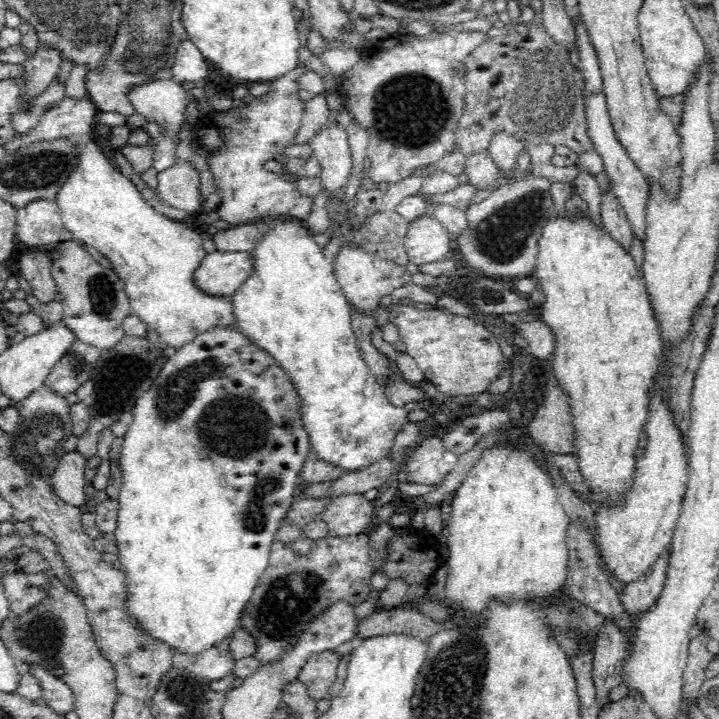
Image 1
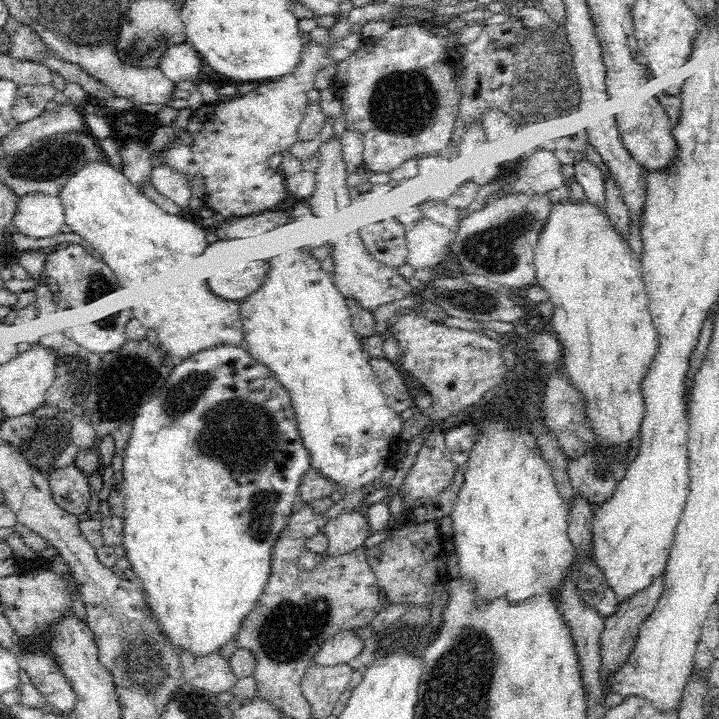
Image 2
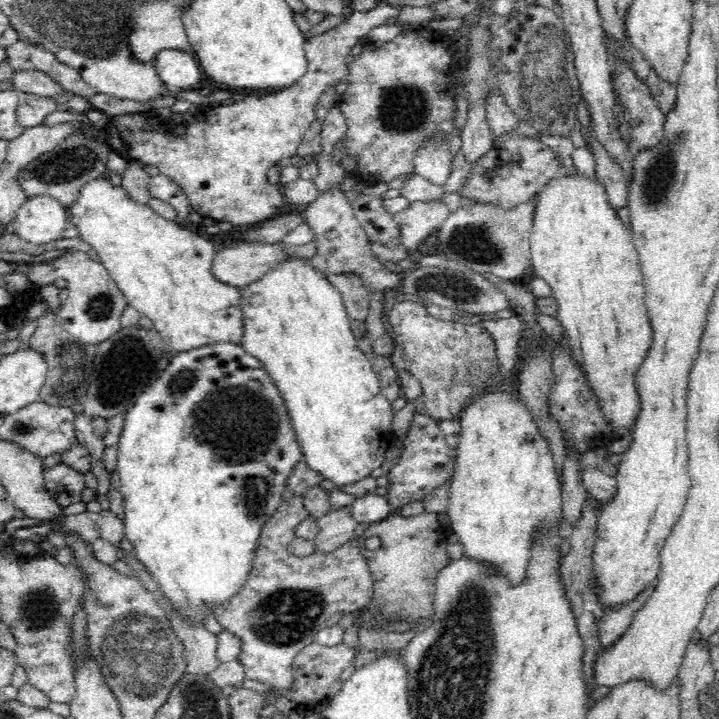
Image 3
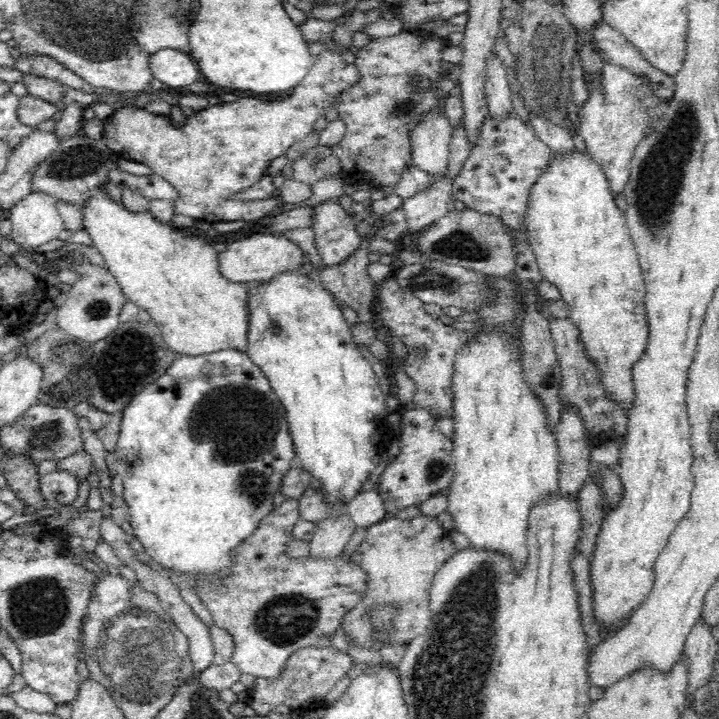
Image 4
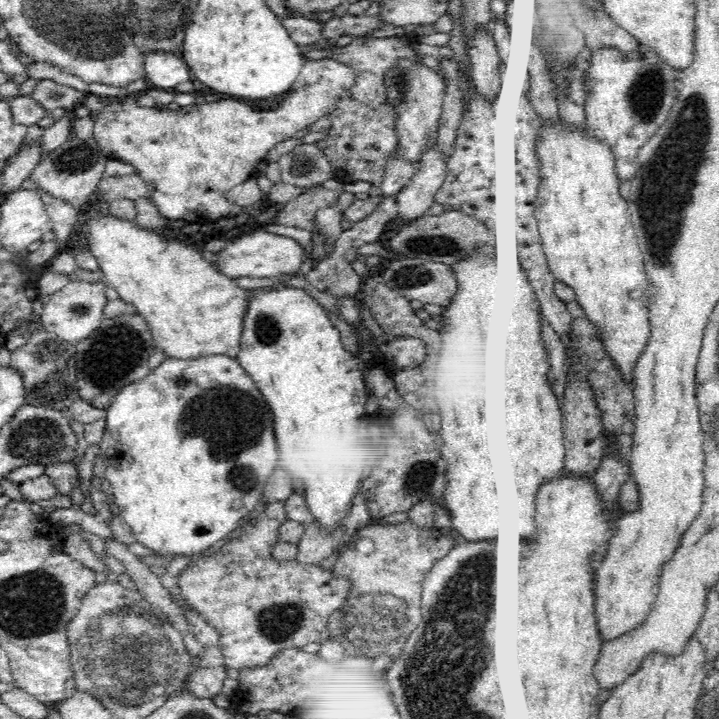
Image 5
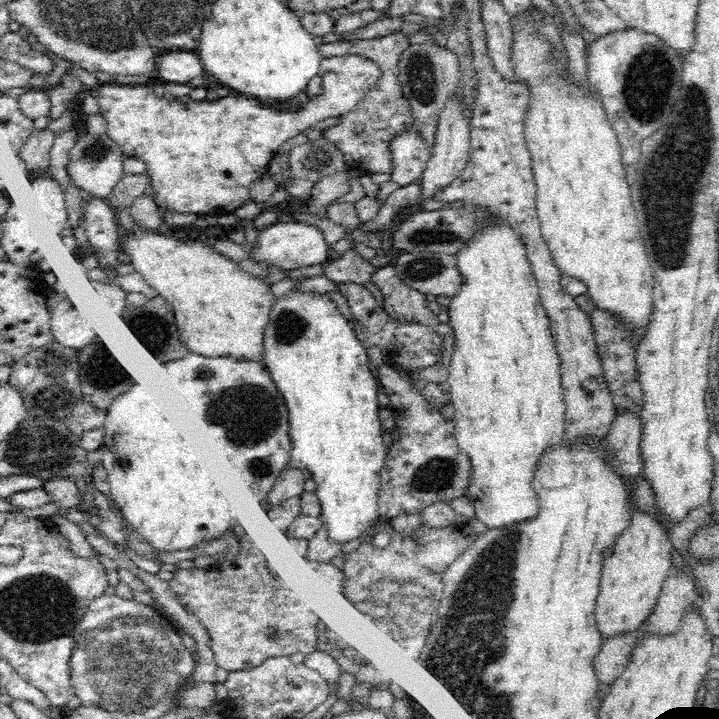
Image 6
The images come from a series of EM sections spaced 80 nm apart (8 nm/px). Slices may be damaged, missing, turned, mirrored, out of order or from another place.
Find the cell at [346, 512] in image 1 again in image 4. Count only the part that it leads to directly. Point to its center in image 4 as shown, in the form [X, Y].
[333, 534]

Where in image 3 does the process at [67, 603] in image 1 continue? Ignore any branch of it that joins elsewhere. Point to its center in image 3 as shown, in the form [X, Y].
[95, 707]

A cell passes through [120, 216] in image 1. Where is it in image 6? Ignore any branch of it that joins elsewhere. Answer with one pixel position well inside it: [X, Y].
[219, 310]

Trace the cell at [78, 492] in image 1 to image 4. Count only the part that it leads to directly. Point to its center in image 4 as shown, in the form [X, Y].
[60, 487]

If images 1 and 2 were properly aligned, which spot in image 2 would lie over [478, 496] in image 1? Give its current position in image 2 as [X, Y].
[481, 503]

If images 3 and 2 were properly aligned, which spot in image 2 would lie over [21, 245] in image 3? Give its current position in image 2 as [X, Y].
[19, 240]

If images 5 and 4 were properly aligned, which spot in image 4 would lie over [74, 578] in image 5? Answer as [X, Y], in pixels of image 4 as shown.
[86, 578]

